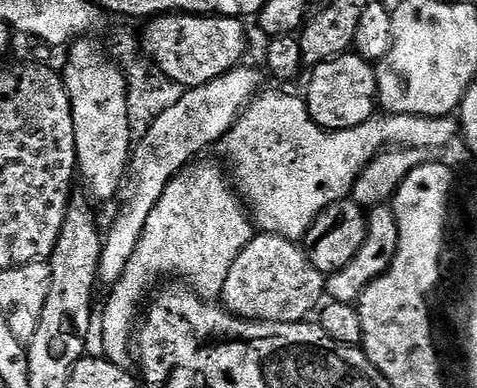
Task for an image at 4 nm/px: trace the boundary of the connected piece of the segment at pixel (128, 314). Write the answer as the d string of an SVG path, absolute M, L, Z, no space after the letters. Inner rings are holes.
M201 162L187 166L171 180L168 188L164 188L164 196L160 196L156 208L152 208L152 216L148 216L148 224L144 224L144 232L136 244L136 252L132 252L132 260L128 260L120 280L109 287L110 296L103 308L101 305L101 353L108 361L116 363L117 366L126 368L131 365L132 335L140 322L140 307L147 301L148 295L151 293L150 282L157 283L169 276L174 280L181 279L201 298L221 299L224 280L228 278L228 268L232 268L236 256L240 256L240 252L250 243L250 239L256 233L255 223L252 221L243 199L236 193L227 171L223 167L222 171L220 167L213 166L210 162Z

